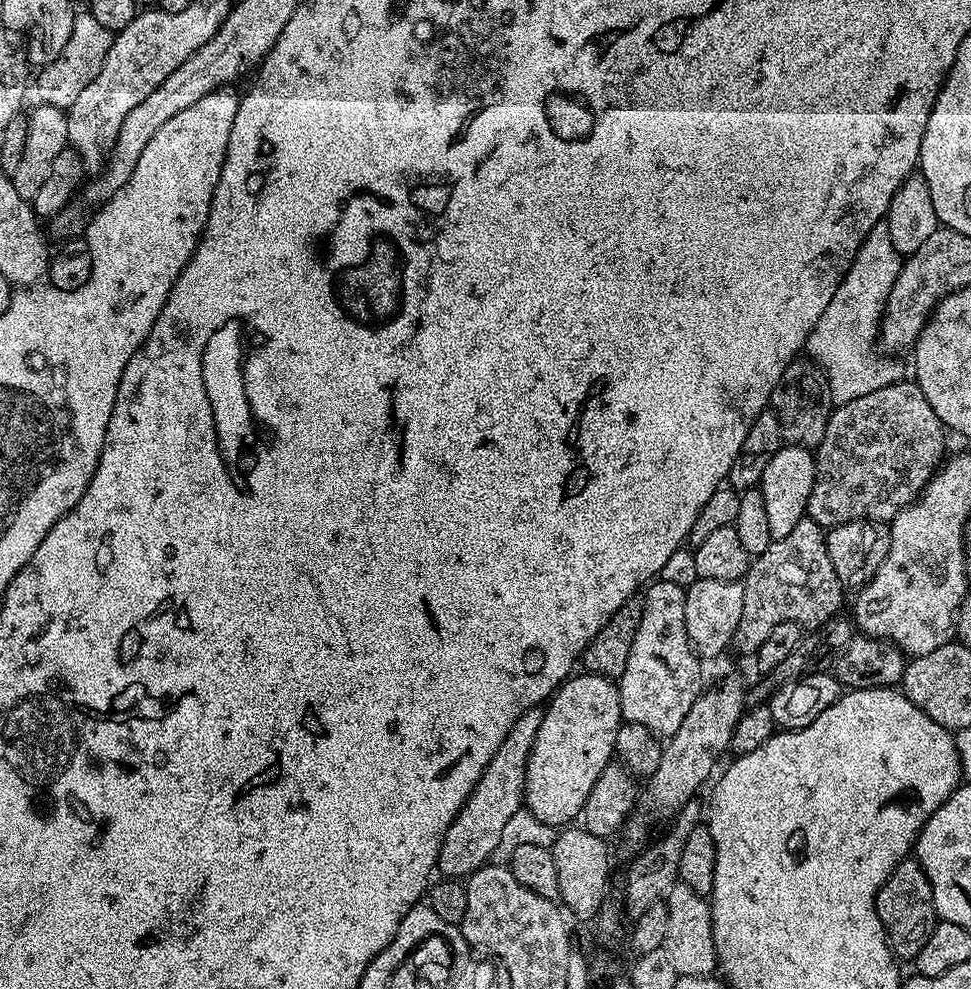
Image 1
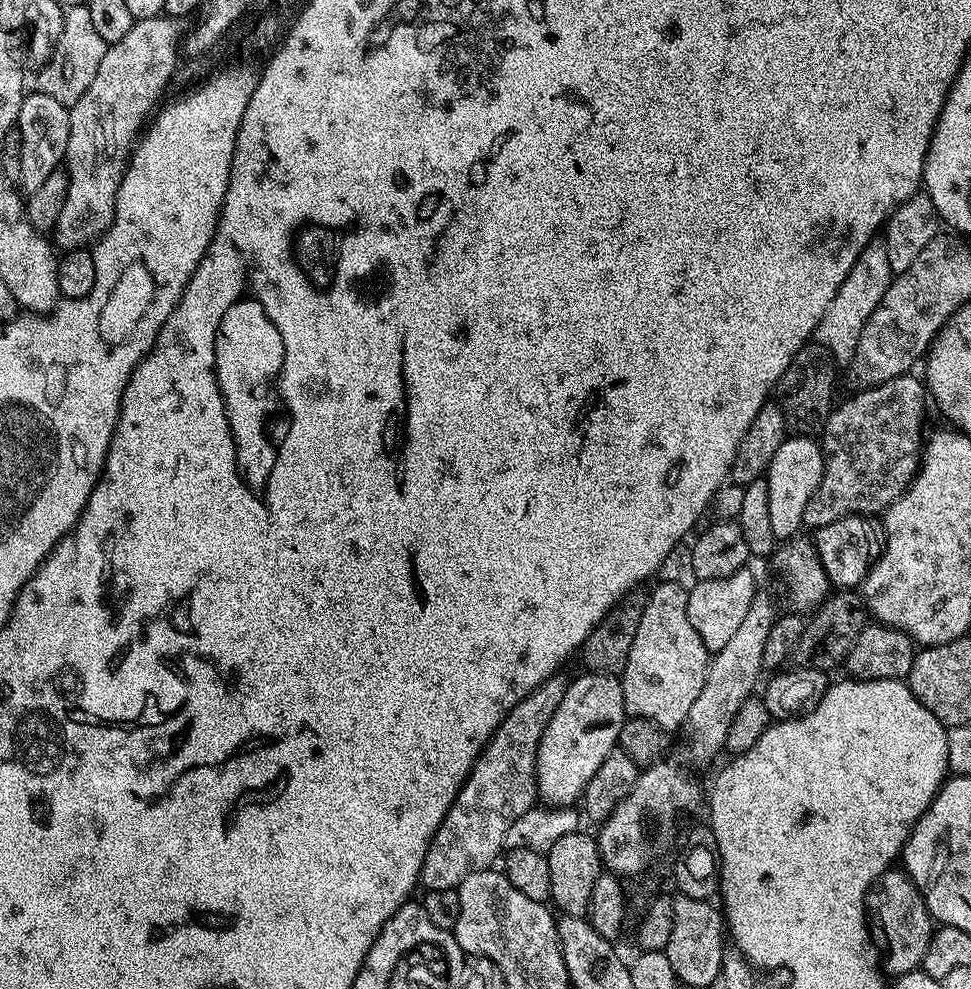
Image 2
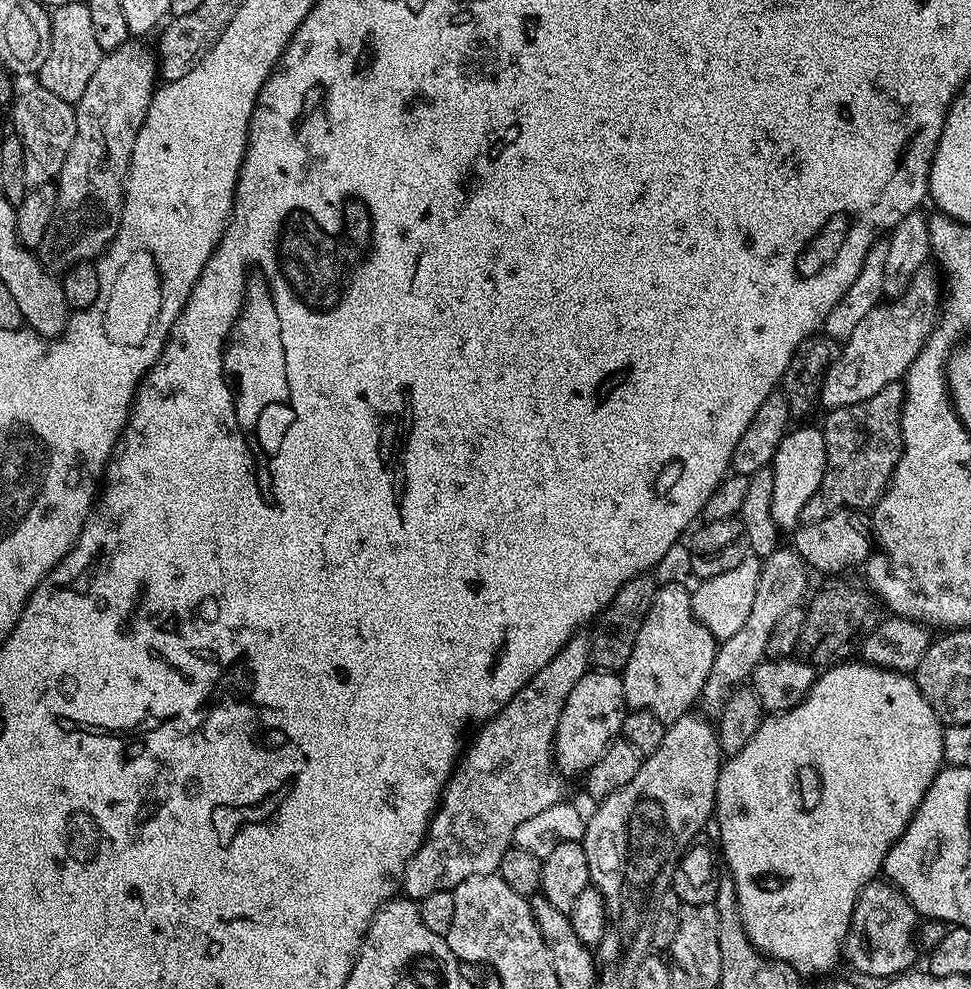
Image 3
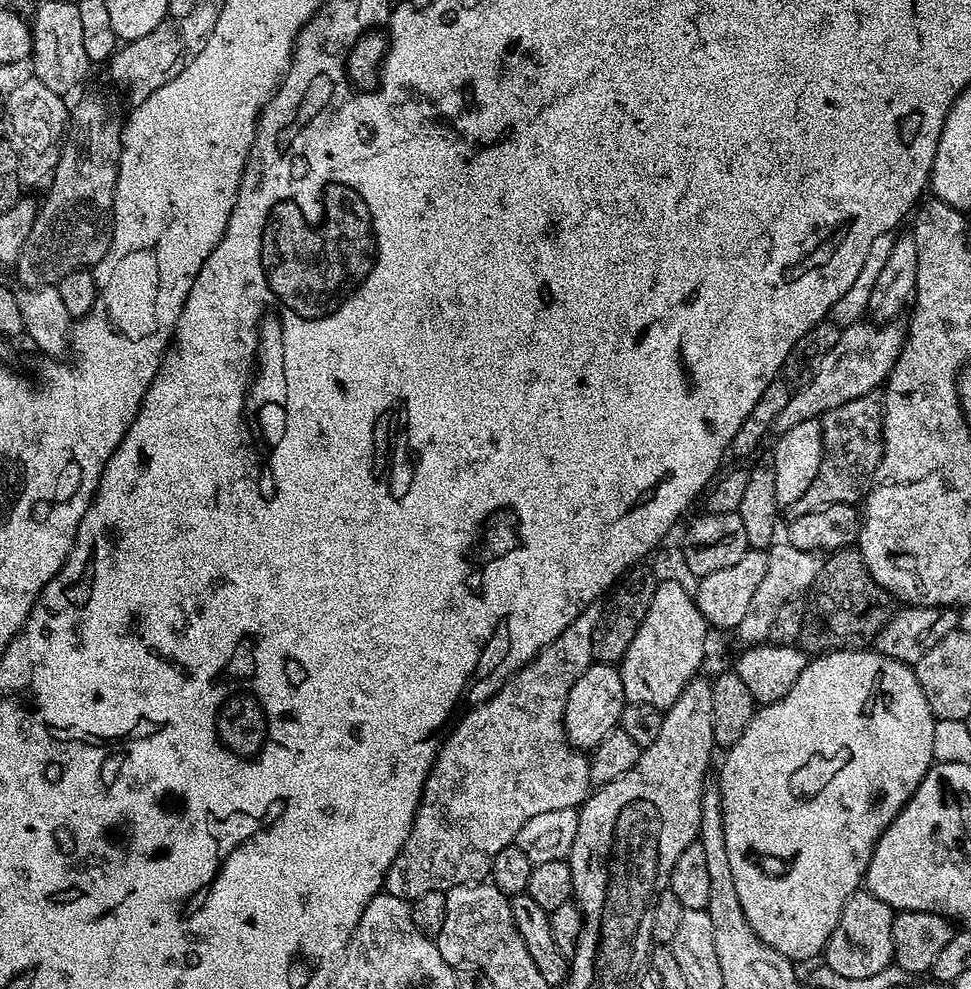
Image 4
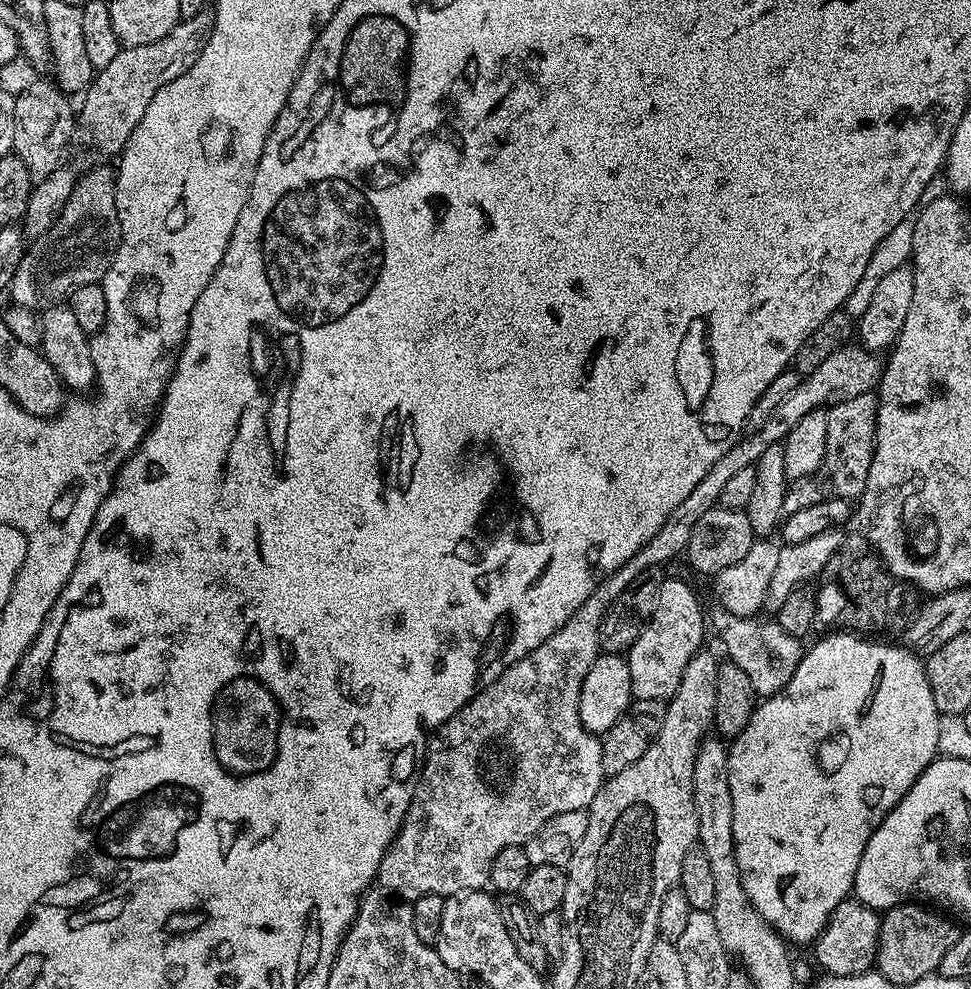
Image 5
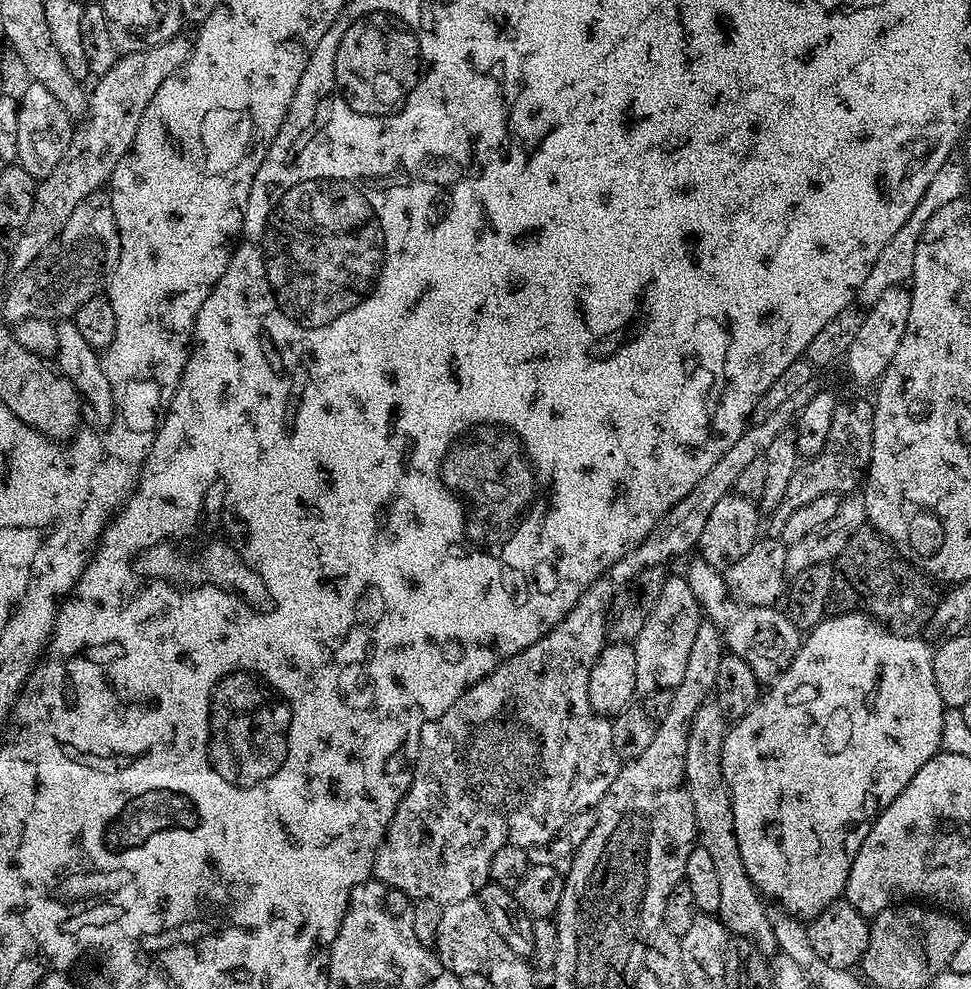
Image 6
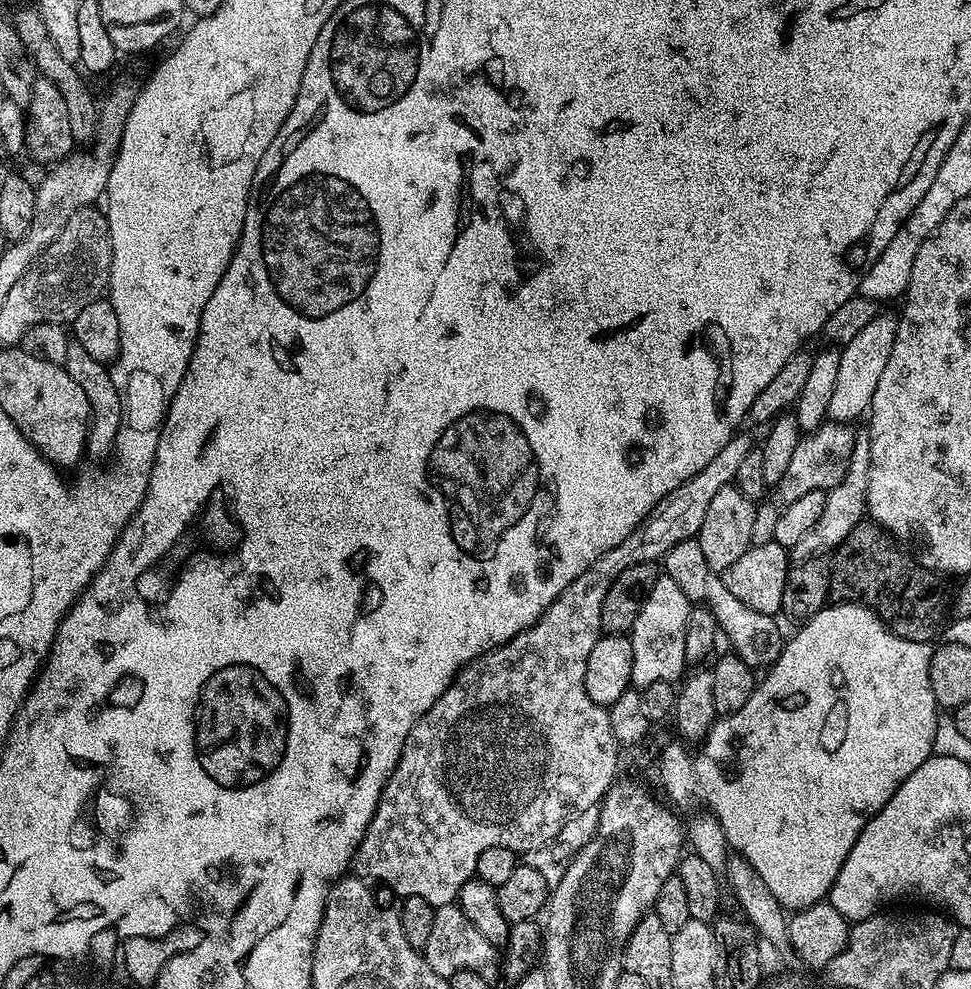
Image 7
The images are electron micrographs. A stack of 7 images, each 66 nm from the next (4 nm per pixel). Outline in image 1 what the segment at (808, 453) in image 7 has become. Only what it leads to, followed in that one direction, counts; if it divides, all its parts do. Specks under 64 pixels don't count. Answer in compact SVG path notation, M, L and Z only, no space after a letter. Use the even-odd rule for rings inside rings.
M908 378L833 407L826 422L826 434L822 434L822 442L814 449L816 477L808 499L807 519L818 522L825 530L855 520L891 522L902 509L919 500L924 487L940 471L946 459L944 435L945 426L934 414L934 406L926 402L926 394Z

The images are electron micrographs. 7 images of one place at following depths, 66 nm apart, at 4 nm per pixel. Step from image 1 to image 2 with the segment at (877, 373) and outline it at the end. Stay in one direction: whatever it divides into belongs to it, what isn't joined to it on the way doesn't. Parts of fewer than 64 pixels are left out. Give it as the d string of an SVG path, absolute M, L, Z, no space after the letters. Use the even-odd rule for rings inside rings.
M873 242L858 254L858 262L846 274L846 282L834 294L834 302L826 306L826 314L822 314L822 322L818 322L814 333L815 343L821 344L832 353L837 361L851 361L856 355L856 343L860 332L864 328L864 322L874 314L878 302L882 302L886 290L892 285L893 275L890 273L890 254L886 254L886 246L883 242Z

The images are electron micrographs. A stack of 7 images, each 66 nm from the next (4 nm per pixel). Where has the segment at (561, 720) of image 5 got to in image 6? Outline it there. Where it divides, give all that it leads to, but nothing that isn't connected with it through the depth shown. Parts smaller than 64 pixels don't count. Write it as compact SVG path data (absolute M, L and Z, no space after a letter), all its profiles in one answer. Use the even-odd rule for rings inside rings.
M811 383L802 386L802 390L788 393L786 402L782 402L782 406L778 406L778 410L774 410L774 414L770 414L770 418L766 418L766 422L745 427L744 432L738 438L738 442L734 442L734 446L730 446L730 450L726 450L726 454L722 454L722 458L718 458L718 462L714 462L710 474L706 474L706 478L702 478L702 482L698 482L698 486L694 486L694 490L690 490L690 494L686 494L686 498L682 498L682 502L673 506L656 523L656 529L642 543L634 546L634 550L622 554L622 558L618 558L618 562L614 562L614 566L607 568L578 598L578 602L574 602L574 606L565 614L562 622L558 622L558 626L554 626L554 630L550 630L542 638L538 638L538 642L534 642L534 646L526 646L526 650L503 660L486 678L482 678L477 684L466 689L458 698L458 702L454 702L454 706L450 706L450 710L446 710L446 714L442 714L437 720L429 720L422 725L420 728L420 748L416 751L416 759L412 769L412 781L406 790L404 800L398 802L398 810L394 810L394 818L386 830L383 842L376 850L376 857L372 863L372 876L375 879L381 880L389 889L395 890L397 888L404 896L412 896L413 901L437 900L438 903L445 905L453 904L459 900L470 900L479 893L485 884L489 883L490 858L494 858L494 854L498 854L498 850L502 850L502 846L509 844L510 846L535 850L539 844L550 843L567 826L568 820L574 819L579 812L584 812L587 808L588 811L595 809L596 805L600 803L600 799L606 794L606 790L610 790L610 782L614 782L614 778L619 774L622 767L622 761L614 750L614 742L610 742L612 721L607 715L596 712L590 706L590 694L588 693L590 670L606 643L608 611L612 605L612 599L615 598L616 593L621 588L625 588L634 578L638 578L638 574L642 574L642 570L659 564L671 565L671 560L676 560L679 556L684 555L687 557L689 555L687 552L691 548L693 551L699 545L702 529L706 526L706 518L710 518L710 510L714 510L714 505L735 489L738 478L746 470L746 466L750 466L750 462L755 460L762 460L767 448L774 443L774 438L778 438L778 434L787 432L793 427L796 416L804 409L806 402L810 402L810 398L817 390L817 385Z

